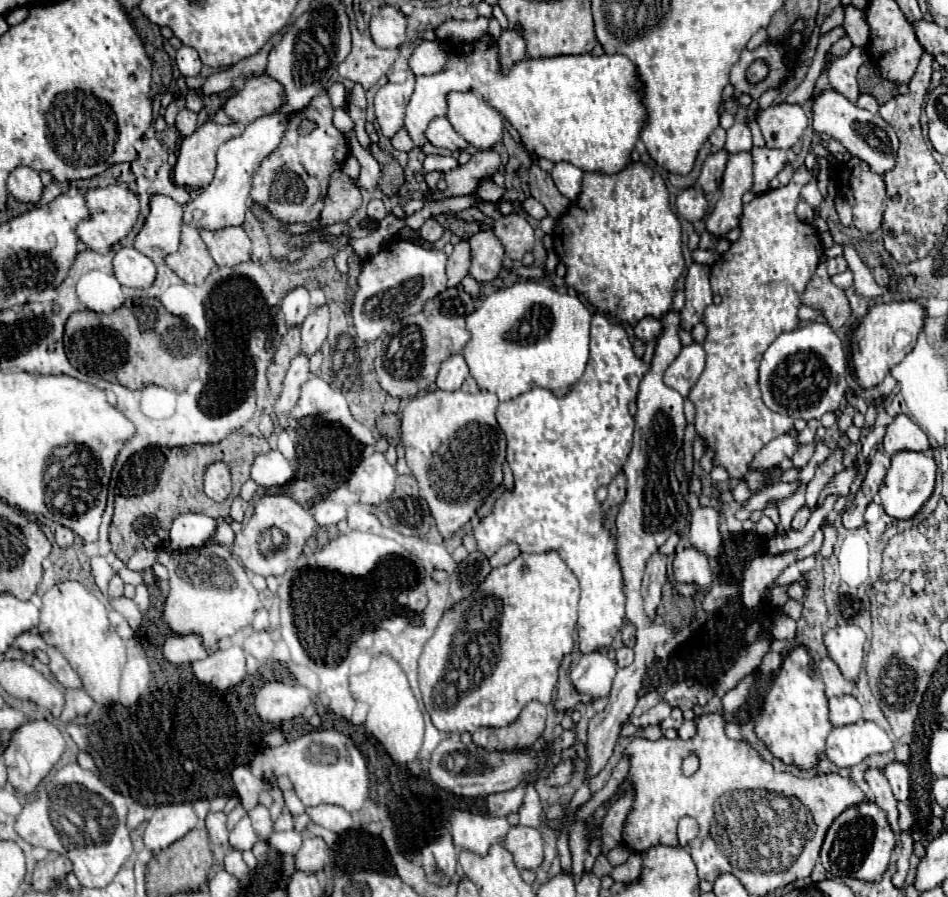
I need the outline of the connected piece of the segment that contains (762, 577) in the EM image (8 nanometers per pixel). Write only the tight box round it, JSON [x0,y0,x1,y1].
[741,529,823,609]

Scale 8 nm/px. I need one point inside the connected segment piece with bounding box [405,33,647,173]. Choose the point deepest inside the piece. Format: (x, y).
(586, 110)

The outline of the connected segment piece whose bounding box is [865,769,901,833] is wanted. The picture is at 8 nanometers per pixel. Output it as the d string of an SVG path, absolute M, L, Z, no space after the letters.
M867 769L865 779L867 779L867 785L869 785L869 789L871 789L873 797L875 797L875 803L885 811L887 821L889 821L889 825L891 825L891 831L893 831L893 833L899 833L901 829L899 829L897 801L895 801L893 793L891 793L891 787L889 787L885 775L883 775L881 771L877 771L877 769Z

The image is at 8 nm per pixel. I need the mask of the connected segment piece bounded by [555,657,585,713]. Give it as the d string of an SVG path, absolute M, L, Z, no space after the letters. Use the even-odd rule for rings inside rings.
M565 657L559 669L559 685L557 685L557 699L555 699L555 709L559 713L571 711L575 705L579 705L585 697L575 691L571 679L569 679L569 667L571 667L571 657Z

